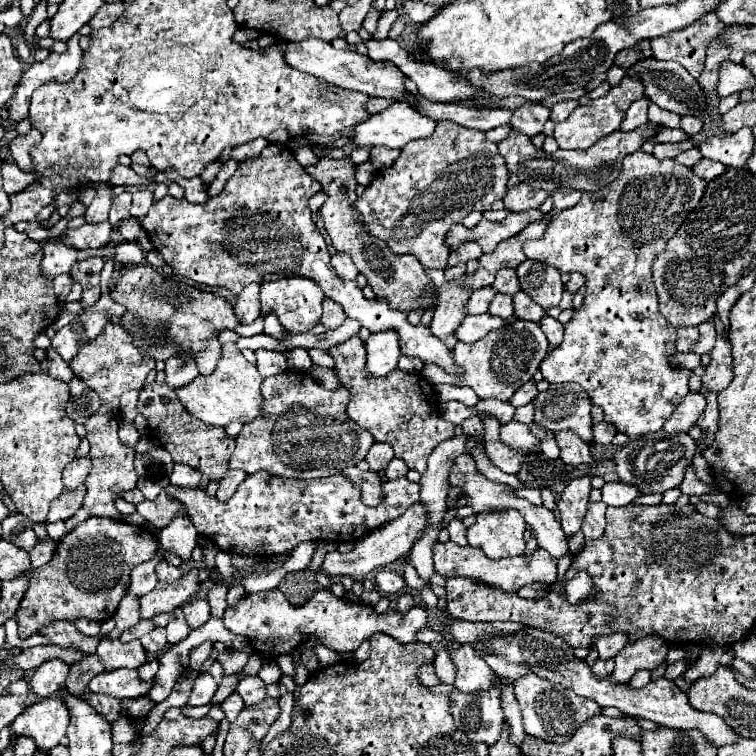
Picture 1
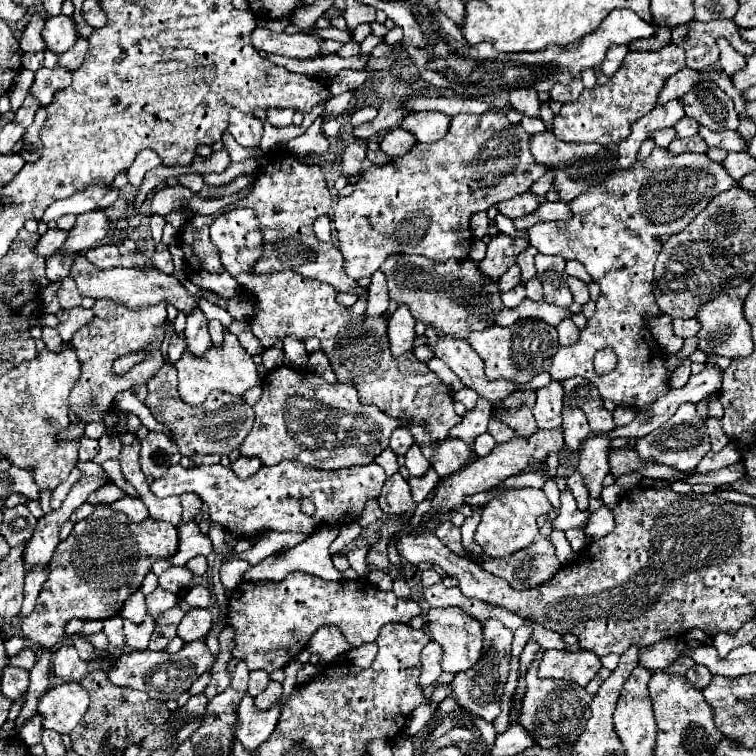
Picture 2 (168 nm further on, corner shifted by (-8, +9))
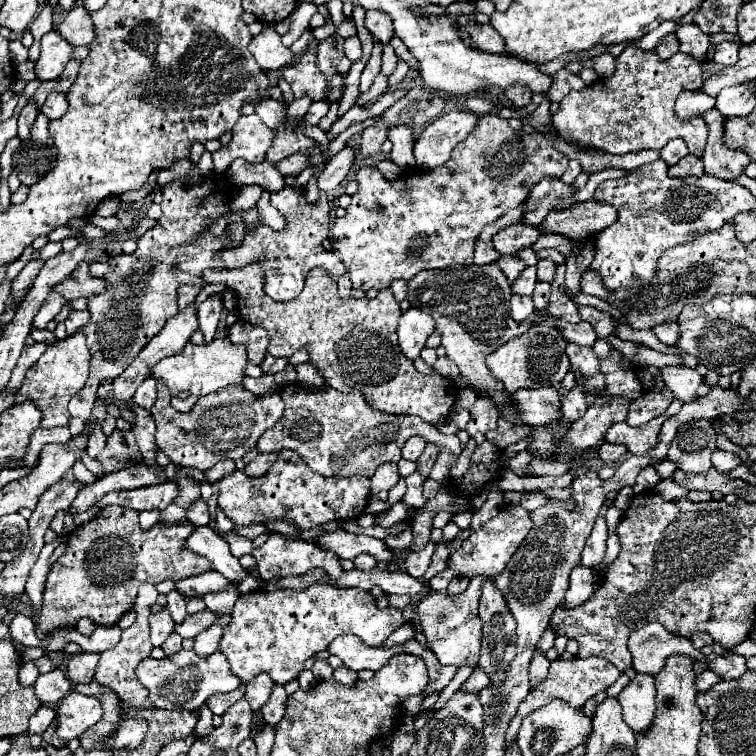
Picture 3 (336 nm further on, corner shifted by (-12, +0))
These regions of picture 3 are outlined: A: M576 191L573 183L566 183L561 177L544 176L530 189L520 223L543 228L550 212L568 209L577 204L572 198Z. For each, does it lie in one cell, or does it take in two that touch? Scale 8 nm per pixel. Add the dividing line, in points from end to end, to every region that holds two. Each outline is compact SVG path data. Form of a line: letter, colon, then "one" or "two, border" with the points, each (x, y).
A: one

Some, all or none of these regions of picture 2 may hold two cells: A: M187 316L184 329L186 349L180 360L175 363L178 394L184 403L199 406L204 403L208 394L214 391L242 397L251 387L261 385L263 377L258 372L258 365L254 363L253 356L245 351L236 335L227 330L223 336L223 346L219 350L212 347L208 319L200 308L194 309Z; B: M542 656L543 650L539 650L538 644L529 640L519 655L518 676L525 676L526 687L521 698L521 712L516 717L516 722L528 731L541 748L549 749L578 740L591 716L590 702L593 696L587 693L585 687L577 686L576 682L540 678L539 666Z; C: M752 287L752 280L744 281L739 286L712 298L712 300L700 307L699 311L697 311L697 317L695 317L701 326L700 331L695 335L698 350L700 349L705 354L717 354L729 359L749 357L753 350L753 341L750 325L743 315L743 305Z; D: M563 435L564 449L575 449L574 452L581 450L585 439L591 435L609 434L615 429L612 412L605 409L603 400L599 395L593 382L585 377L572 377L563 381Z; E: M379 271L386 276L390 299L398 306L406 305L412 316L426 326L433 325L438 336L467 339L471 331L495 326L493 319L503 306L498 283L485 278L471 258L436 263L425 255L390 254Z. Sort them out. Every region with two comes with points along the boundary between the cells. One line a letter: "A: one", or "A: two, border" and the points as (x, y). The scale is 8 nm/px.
A: two, border (211, 346), (200, 357), (187, 350), (185, 351)
B: two, border (538, 649), (531, 662), (524, 674)
C: one
D: two, border (564, 405), (577, 406), (585, 414), (592, 434)
E: one

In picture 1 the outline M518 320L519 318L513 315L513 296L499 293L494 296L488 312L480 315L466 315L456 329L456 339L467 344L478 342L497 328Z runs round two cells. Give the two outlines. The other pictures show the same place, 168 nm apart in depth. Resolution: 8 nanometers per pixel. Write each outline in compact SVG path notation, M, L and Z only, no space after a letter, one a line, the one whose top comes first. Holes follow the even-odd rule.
M502 293L496 294L490 303L488 313L500 316L504 320L509 319L513 315L513 296Z
M488 312L480 315L466 315L466 318L456 329L456 339L467 344L478 342L488 333L496 331L497 328L510 325L518 320L519 318L515 315L504 320L500 316L494 316Z

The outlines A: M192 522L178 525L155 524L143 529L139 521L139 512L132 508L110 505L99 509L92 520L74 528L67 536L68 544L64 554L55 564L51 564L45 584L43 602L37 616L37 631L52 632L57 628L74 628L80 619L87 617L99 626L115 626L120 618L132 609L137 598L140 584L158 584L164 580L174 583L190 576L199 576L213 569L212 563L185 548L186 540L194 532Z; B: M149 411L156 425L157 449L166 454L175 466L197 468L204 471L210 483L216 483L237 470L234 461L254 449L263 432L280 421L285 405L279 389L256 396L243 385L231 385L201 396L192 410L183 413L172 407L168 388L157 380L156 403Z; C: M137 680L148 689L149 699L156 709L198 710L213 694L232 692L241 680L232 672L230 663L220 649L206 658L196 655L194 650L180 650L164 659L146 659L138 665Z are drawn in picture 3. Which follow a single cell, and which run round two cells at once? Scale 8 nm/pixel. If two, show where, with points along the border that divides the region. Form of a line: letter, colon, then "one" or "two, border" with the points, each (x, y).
A: one
B: two, border (235, 460), (220, 460), (204, 471)
C: one

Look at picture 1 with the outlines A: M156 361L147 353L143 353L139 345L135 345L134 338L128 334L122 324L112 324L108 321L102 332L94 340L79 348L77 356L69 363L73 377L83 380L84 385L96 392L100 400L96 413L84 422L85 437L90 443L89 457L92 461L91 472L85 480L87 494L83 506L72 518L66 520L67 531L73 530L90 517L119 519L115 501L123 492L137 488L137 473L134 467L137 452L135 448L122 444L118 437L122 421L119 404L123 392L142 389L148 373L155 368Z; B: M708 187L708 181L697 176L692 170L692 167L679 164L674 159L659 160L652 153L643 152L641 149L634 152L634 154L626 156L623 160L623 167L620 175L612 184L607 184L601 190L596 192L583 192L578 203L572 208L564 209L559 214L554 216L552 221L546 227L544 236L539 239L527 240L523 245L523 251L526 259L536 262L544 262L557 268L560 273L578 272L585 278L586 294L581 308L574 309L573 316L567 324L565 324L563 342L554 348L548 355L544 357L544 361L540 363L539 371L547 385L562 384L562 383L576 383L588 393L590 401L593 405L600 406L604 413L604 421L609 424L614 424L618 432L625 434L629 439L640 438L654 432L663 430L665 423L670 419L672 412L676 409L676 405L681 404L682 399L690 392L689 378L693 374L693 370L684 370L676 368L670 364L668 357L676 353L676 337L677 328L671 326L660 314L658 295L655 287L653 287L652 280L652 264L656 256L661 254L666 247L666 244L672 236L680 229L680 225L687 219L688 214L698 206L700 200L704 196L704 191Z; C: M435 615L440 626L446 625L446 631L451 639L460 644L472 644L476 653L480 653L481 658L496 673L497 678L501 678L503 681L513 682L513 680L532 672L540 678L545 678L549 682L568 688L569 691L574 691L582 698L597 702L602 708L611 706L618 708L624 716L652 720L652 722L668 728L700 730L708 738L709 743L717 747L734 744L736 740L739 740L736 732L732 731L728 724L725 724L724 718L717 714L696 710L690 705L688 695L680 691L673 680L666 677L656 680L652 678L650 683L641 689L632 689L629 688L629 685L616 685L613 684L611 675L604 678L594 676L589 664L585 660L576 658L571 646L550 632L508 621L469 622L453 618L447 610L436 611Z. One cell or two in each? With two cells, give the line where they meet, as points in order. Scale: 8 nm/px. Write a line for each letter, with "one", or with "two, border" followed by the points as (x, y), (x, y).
A: one
B: one
C: one

